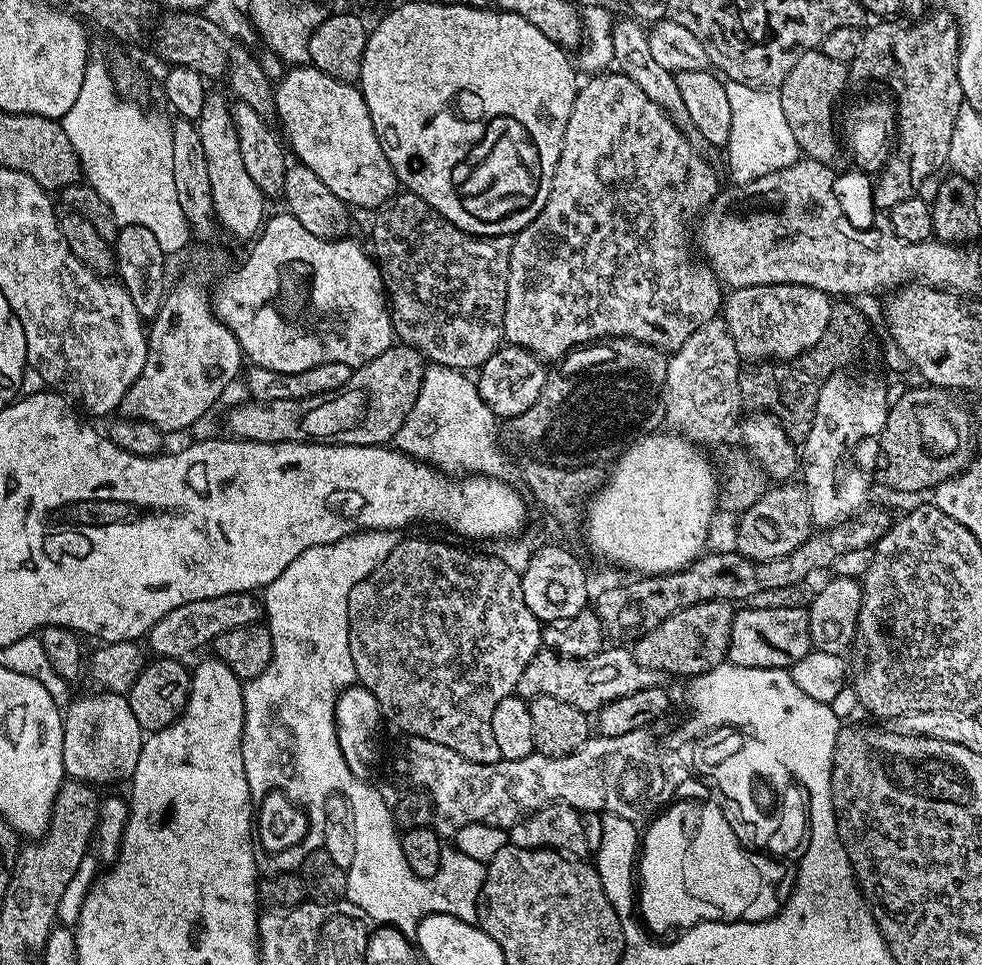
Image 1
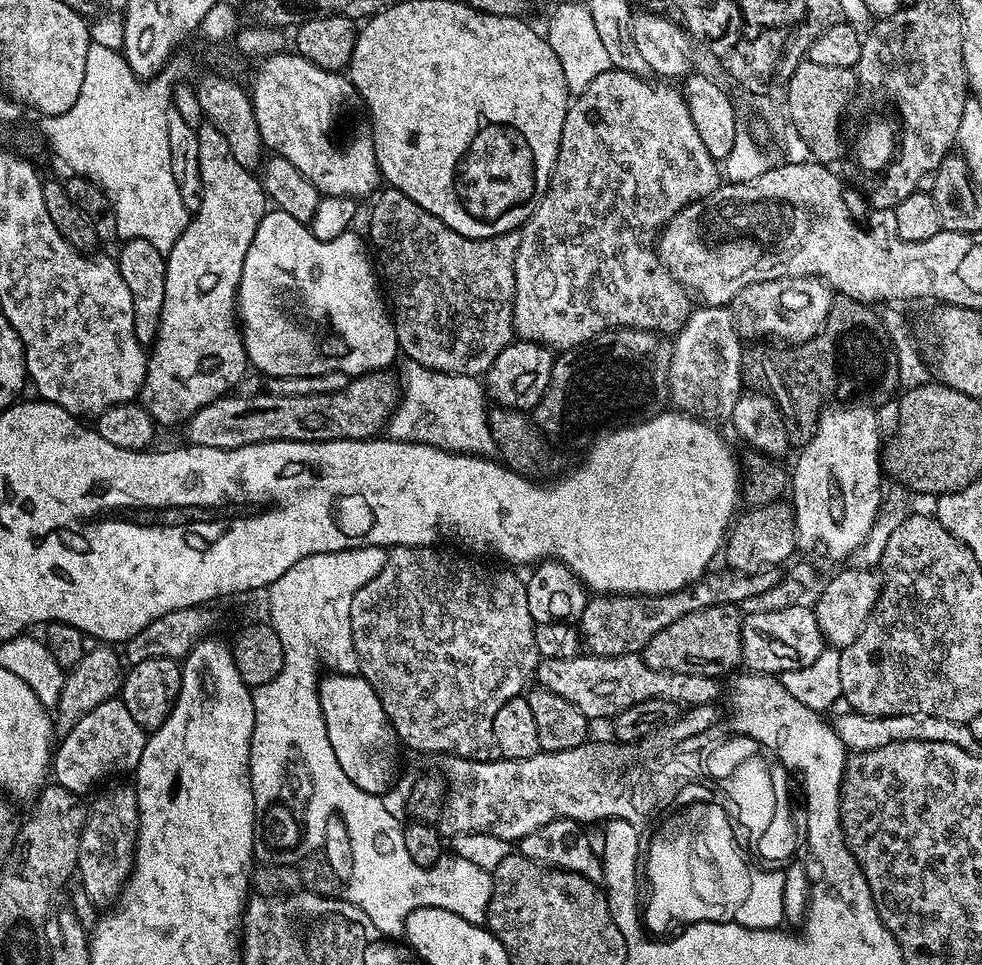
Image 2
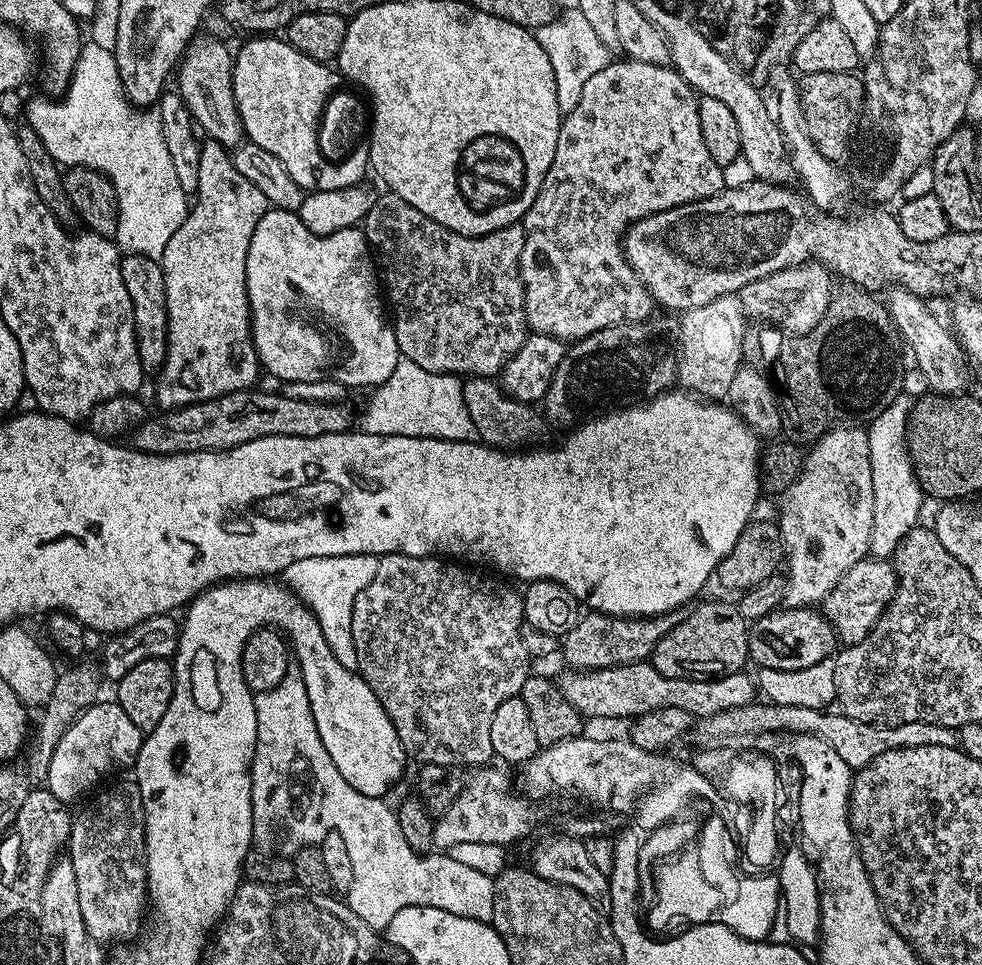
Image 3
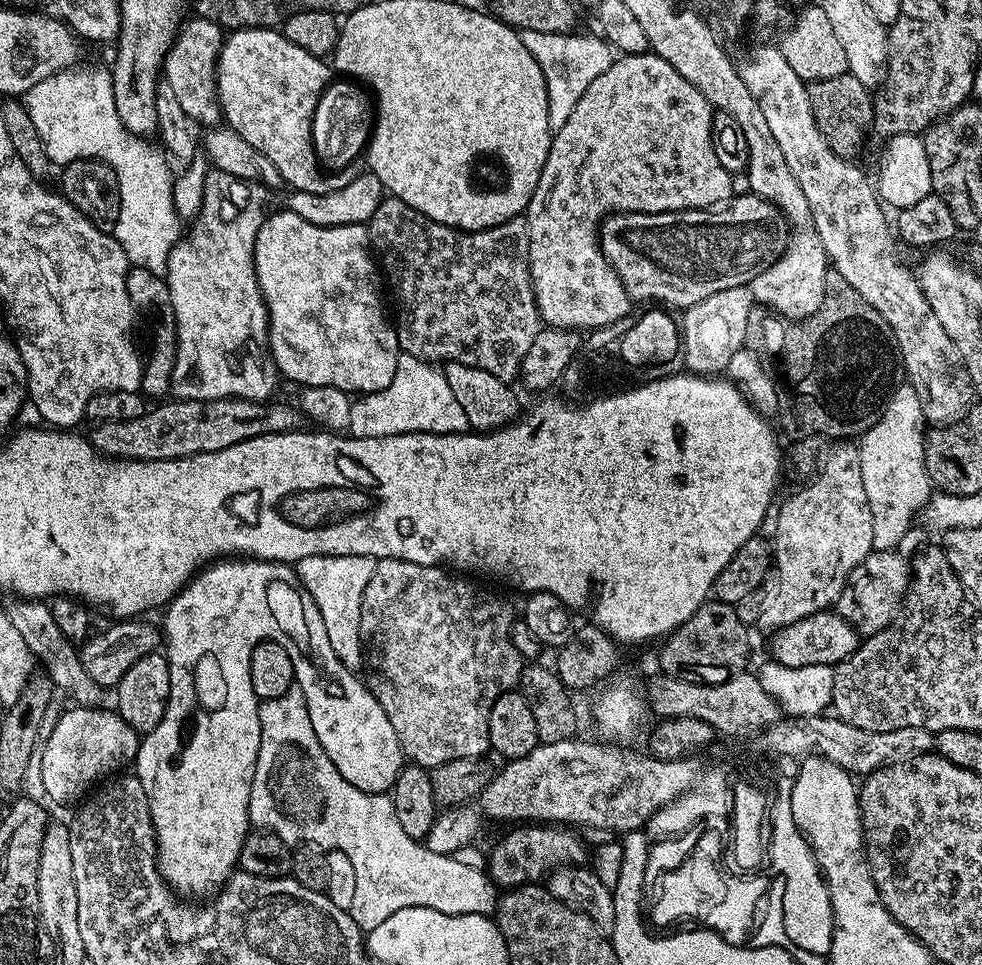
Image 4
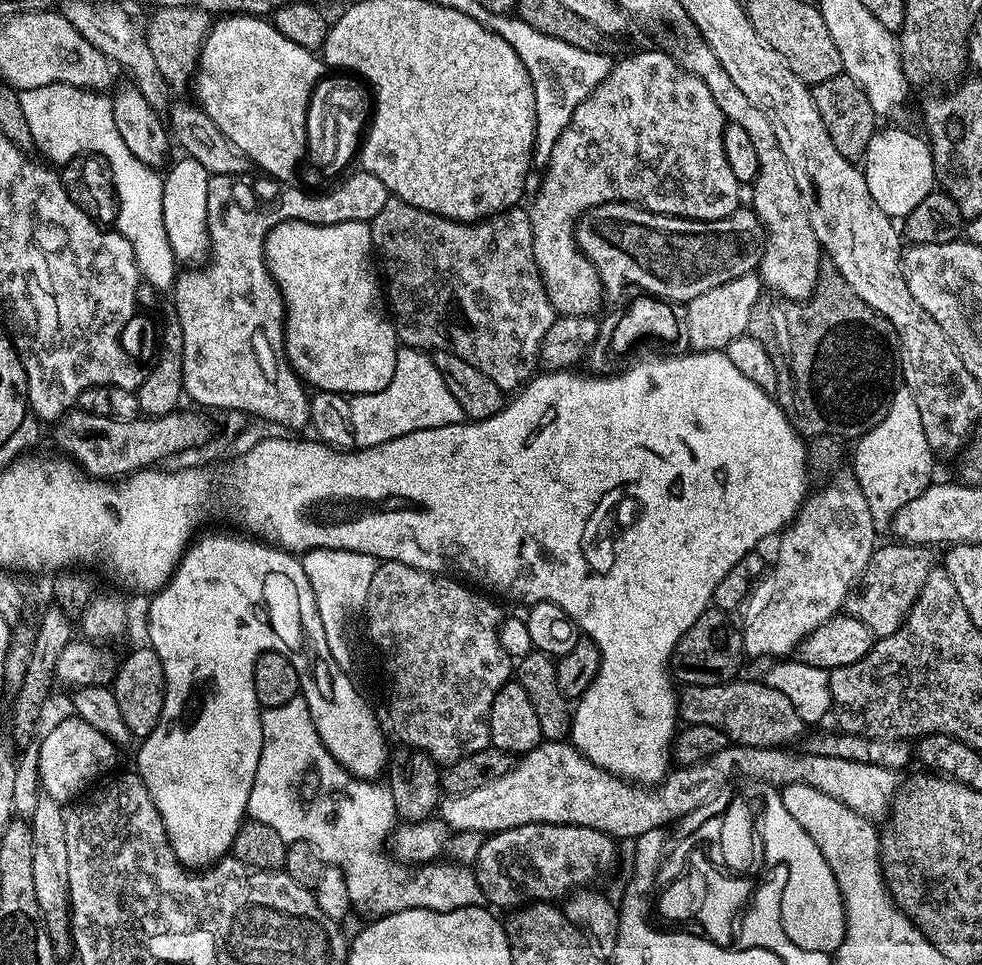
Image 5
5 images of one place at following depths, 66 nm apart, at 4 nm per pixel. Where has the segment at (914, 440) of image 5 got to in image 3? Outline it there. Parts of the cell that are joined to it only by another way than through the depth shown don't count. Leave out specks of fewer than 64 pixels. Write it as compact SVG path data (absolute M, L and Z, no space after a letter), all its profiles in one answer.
M901 394L877 416L871 417L866 431L870 442L870 478L874 480L874 526L870 526L868 556L887 560L898 550L900 540L921 523L920 511L924 508L926 493L914 474L908 453L908 416L913 401Z

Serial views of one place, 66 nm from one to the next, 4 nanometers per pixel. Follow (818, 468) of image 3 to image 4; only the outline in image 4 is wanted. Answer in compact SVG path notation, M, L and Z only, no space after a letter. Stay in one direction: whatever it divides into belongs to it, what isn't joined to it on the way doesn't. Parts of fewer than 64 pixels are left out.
M852 442L833 444L836 445L827 449L818 474L805 483L808 484L805 488L786 497L780 509L775 509L774 579L759 597L760 613L756 616L756 624L765 634L777 632L810 614L831 609L842 594L844 583L848 581L848 575L852 573L854 566L858 566L858 562L865 560L868 553L873 551L874 522L870 514L870 502L866 502L866 489L862 487L860 449Z

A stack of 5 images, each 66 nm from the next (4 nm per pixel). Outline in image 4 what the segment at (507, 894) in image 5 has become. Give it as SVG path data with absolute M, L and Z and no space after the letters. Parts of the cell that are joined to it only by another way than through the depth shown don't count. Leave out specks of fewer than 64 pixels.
M516 826L509 836L504 836L487 853L486 871L492 877L493 884L501 889L521 888L524 884L534 884L543 881L545 877L558 868L580 866L589 859L589 849L584 849L584 844L575 836L575 831L564 826Z

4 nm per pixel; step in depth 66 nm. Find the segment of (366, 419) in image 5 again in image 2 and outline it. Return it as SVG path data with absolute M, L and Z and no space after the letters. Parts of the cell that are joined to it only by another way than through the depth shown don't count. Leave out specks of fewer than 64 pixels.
M408 362L405 365L402 391L399 393L396 407L392 409L386 425L387 439L429 444L447 452L465 452L468 456L495 457L497 455L496 443L490 434L489 409L484 408L486 392L481 381L474 376L455 376L449 372L435 372L421 364Z

